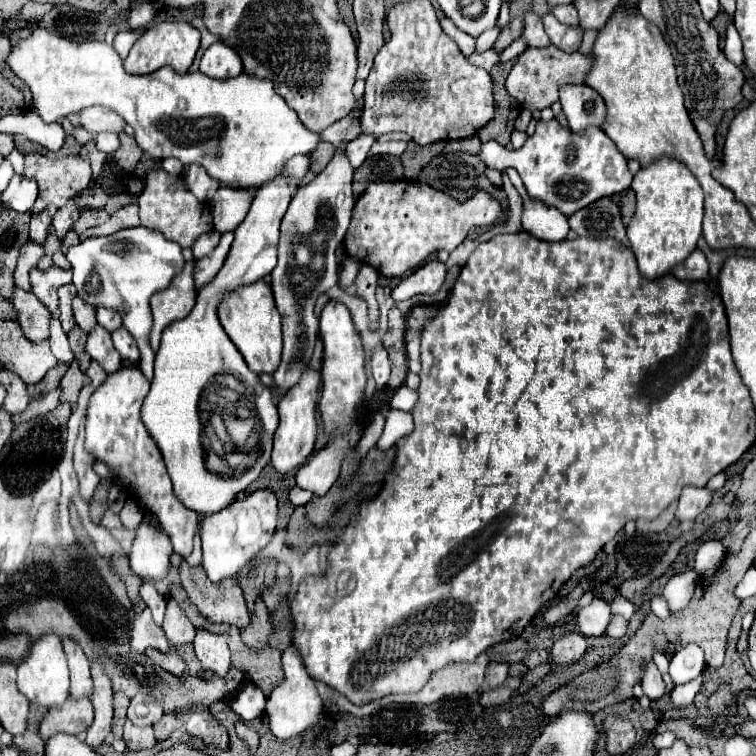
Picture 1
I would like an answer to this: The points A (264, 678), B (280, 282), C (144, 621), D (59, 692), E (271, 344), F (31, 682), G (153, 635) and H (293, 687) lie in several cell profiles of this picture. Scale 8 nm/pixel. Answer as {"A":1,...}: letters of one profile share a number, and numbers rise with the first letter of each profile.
{"A":1,"B":2,"C":3,"D":4,"E":5,"F":4,"G":3,"H":6}

